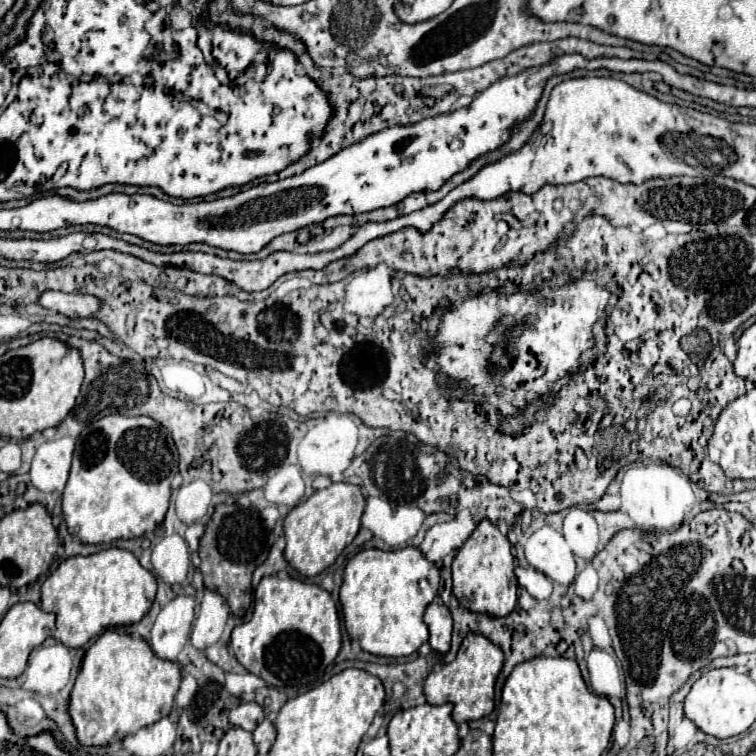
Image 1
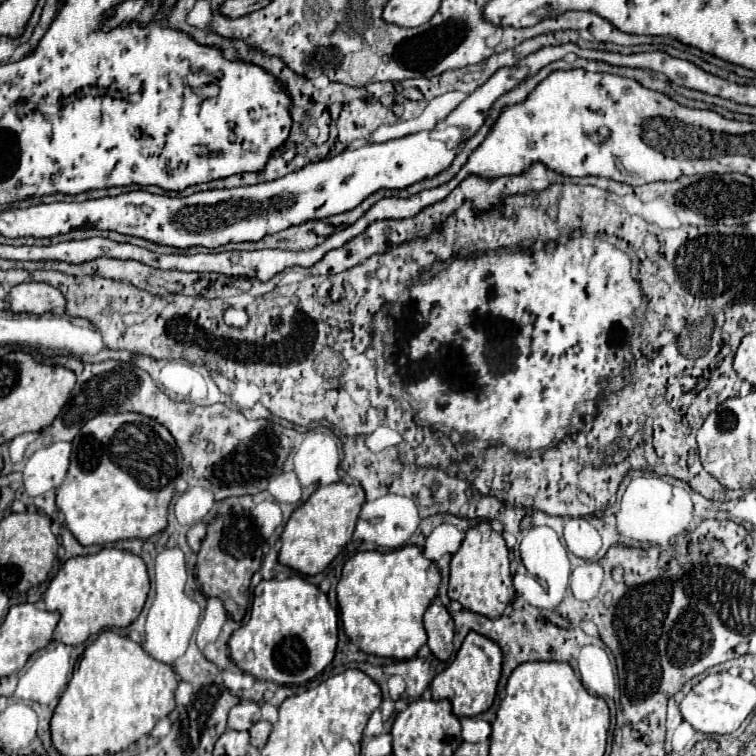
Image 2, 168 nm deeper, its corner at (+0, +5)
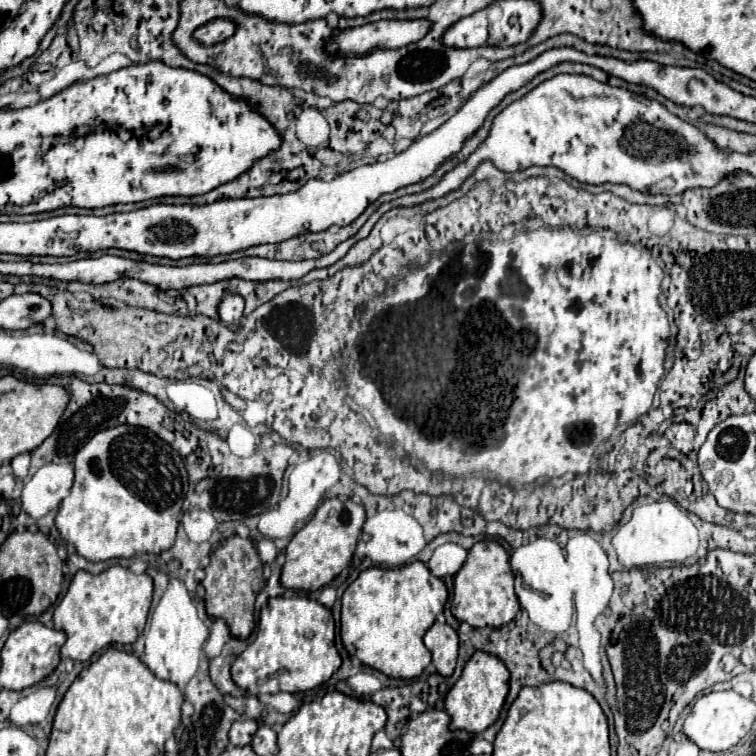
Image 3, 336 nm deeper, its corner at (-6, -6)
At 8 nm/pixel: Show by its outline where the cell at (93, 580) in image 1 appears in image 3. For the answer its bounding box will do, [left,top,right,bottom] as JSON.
[54,565,152,663]

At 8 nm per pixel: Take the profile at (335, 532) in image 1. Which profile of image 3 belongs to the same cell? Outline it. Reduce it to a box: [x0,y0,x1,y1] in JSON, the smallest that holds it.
[280,499,366,591]

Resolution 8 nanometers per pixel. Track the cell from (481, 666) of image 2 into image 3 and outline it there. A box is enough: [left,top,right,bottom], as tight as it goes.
[444,651,510,733]

